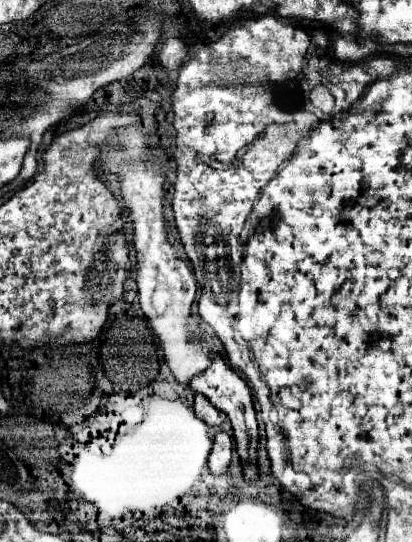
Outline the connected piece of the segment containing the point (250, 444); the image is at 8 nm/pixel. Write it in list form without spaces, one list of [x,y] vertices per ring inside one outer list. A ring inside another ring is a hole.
[[[211,353],[211,365],[195,375],[189,381],[189,387],[195,393],[201,393],[209,399],[209,403],[213,407],[217,407],[219,411],[223,411],[231,425],[233,425],[233,435],[235,435],[235,445],[239,451],[239,457],[243,461],[243,473],[247,477],[247,481],[257,477],[257,443],[259,443],[259,435],[257,435],[257,419],[255,419],[255,409],[253,409],[253,397],[251,397],[251,389],[247,387],[247,383],[225,365],[223,357],[219,353]]]

